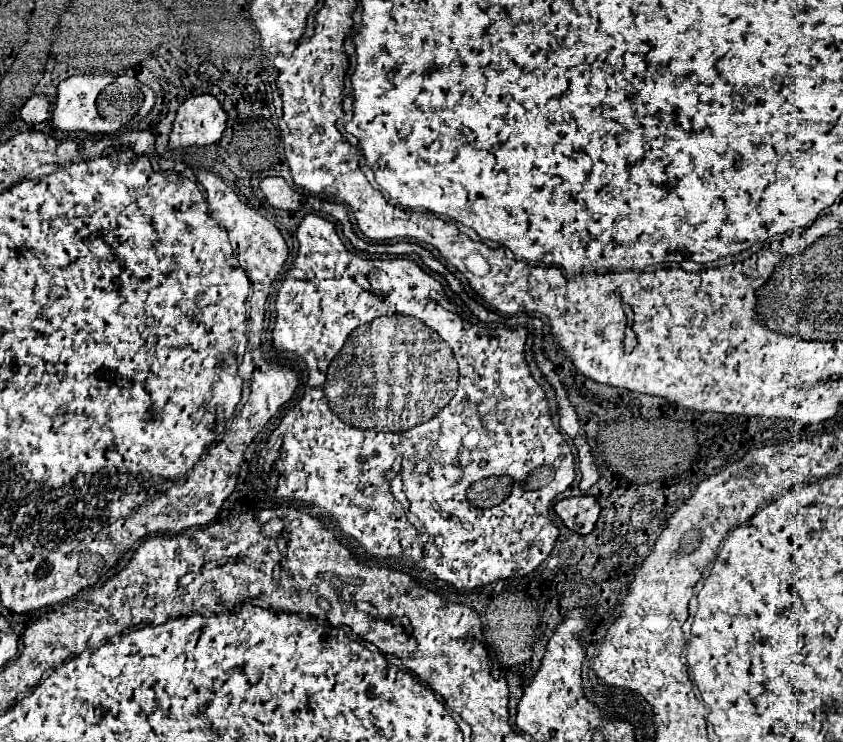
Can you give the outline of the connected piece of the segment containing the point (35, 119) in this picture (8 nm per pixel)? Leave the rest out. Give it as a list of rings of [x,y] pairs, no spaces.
[[[30,97],[26,101],[26,105],[22,107],[20,115],[26,123],[40,123],[40,121],[46,121],[48,119],[48,111],[50,111],[50,103],[46,101],[46,97]]]

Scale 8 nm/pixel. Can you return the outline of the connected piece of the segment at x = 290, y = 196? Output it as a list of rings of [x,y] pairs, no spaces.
[[[268,177],[260,181],[260,189],[266,195],[268,203],[276,209],[288,209],[288,211],[296,211],[306,197],[302,193],[298,193],[296,189],[292,189],[282,177]]]

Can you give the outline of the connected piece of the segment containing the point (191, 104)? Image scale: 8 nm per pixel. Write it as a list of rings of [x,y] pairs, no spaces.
[[[198,95],[184,101],[176,111],[168,149],[216,143],[224,133],[226,119],[224,109],[212,95]]]

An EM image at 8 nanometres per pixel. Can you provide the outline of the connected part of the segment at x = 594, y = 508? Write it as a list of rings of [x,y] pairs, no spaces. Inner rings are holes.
[[[578,495],[562,499],[554,505],[554,511],[560,515],[562,523],[580,535],[586,535],[594,529],[600,517],[600,505],[592,495]]]

